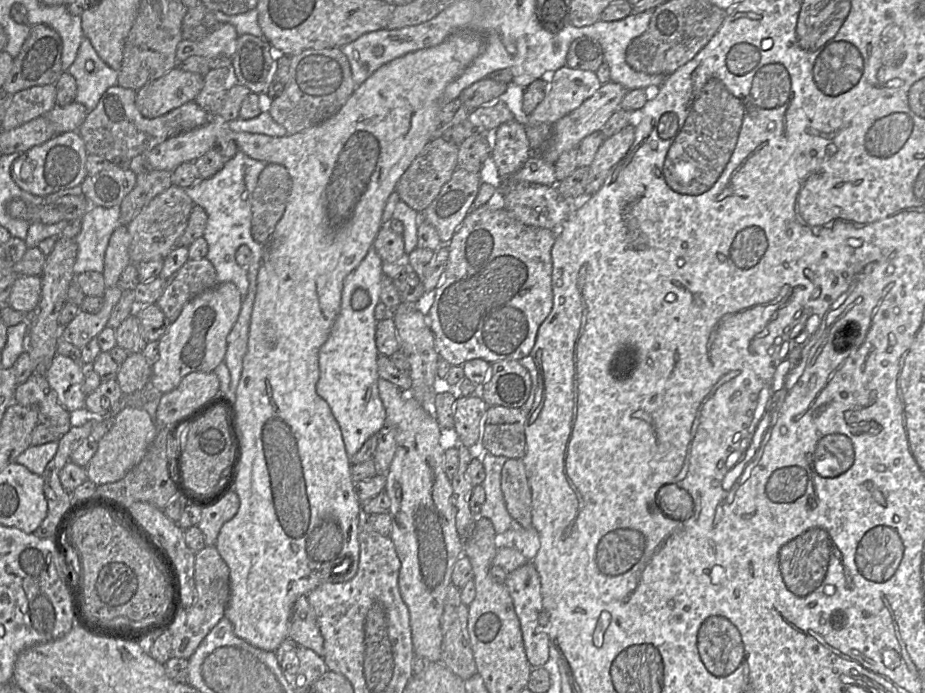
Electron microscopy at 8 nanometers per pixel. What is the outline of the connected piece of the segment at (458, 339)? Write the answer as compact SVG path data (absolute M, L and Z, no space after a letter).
M487 204L473 208L456 229L449 242L448 267L442 275L442 282L436 288L434 302L428 312L427 320L435 339L435 348L439 356L454 366L461 366L472 359L483 359L489 363L500 360L520 360L530 355L538 329L547 318L553 306L552 258L551 249L557 232L545 228L525 225L512 217L506 209L491 209Z

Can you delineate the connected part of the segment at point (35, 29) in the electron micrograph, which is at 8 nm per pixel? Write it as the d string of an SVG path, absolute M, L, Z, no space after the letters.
M39 24L33 26L19 54L13 59L12 69L1 89L8 95L13 95L33 86L55 85L64 72L62 69L61 54L62 40L60 35L48 25Z

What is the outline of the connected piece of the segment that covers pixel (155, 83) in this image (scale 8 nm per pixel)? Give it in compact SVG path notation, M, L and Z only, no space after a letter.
M177 66L137 90L135 103L144 117L156 118L195 101L203 86L203 75Z

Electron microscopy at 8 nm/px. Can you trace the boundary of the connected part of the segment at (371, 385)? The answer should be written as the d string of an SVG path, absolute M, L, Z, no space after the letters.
M372 246L359 266L343 282L339 313L326 342L319 350L320 377L316 391L330 406L337 420L347 454L357 453L363 444L385 426L386 410L378 390L378 356L375 307L381 301L382 260Z

